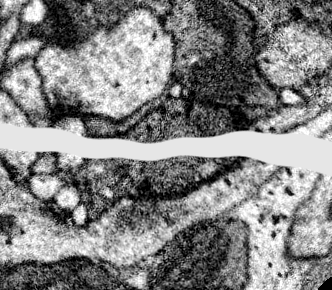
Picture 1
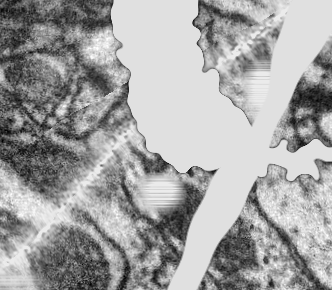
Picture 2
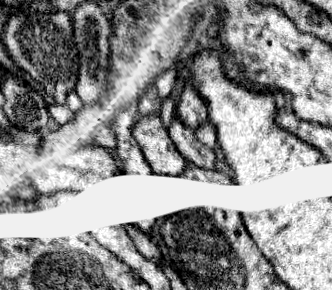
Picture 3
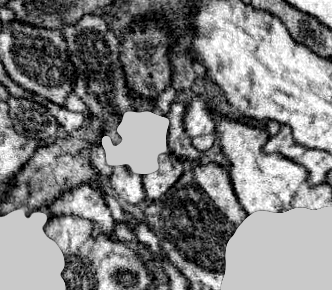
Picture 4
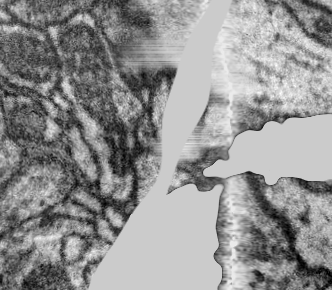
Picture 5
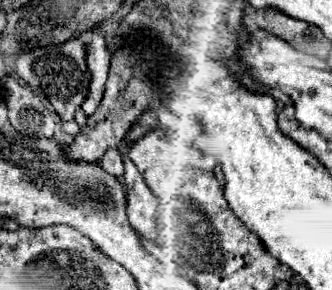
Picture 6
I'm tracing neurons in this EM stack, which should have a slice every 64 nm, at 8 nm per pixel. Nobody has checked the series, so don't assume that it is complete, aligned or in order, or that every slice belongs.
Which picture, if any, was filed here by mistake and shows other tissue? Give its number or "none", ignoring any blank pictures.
1

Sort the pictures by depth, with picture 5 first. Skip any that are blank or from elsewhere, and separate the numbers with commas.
5, 4, 3, 6, 2

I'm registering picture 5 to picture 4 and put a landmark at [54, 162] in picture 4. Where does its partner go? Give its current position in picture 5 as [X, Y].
[46, 174]

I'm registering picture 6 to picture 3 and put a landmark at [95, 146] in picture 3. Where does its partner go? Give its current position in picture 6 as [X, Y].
[100, 176]

